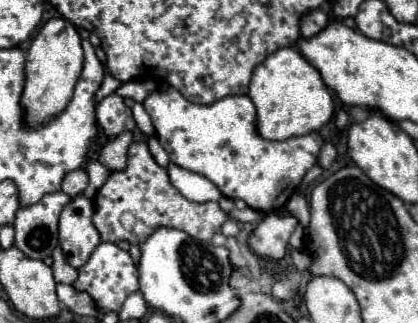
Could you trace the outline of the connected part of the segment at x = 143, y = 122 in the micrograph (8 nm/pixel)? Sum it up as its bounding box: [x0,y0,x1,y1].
[132,103,154,135]

